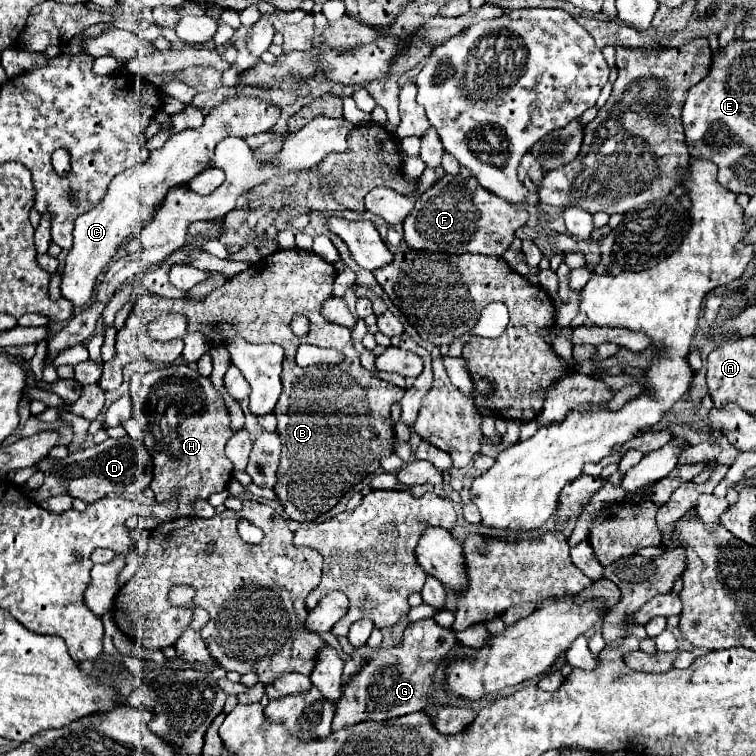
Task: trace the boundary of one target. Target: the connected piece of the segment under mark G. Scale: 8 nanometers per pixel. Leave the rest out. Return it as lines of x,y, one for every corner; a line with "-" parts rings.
432,618
410,624
404,632
404,644
392,646
388,650
374,650
368,664
344,686
344,702
340,702
340,710
336,710
332,732
366,720
384,722
430,708
428,696
432,672
446,662
444,658
448,654
460,654
454,630
438,626

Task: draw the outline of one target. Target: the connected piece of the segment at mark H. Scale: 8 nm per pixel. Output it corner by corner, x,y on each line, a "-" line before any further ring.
174,364
130,378
130,396
134,402
132,418
144,430
144,448
154,462
154,478
150,488
156,500
168,500
170,490
180,490
182,506
178,516
192,516
194,498
208,500
214,492
222,492
232,478
232,462
224,454
224,444
232,436
230,414
222,394
212,386
210,378
200,376
188,364

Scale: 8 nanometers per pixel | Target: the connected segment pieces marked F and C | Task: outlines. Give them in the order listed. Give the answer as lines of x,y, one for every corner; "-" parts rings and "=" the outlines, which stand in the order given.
446,174
416,200
414,210
404,220
404,242
412,250
502,256
502,252
512,244
516,228
524,226
526,220
526,210
492,196
492,192
484,190
476,178
462,180
460,176
=
234,96
226,100
224,104
216,106
206,118
200,128
194,130
182,130
166,140
166,144
158,150
152,150
148,160
124,170
118,174
108,190
102,202
80,214
74,224
74,246
72,252
66,258
66,266
62,270
60,280
60,294
66,298
74,310
80,310
92,302
94,286
102,270
110,264
116,250
132,236
138,236
144,224
154,216
158,206
162,204
168,190
180,184
188,184
196,174
212,166
214,160
214,148
216,144
226,136
254,136
260,132
268,132
280,116
280,108
266,104
260,98
240,98

